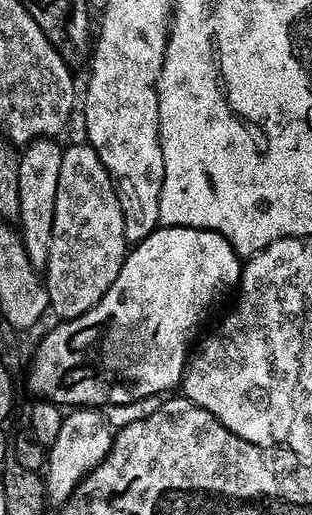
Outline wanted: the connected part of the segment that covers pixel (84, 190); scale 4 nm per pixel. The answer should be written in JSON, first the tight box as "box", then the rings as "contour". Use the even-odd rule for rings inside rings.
{"box":[44,145,128,321],"contour":[[[83,145],[83,147],[69,147],[67,146],[63,153],[63,164],[60,168],[60,183],[59,183],[59,193],[56,194],[56,211],[55,211],[55,228],[52,229],[52,243],[51,243],[51,253],[48,257],[48,263],[44,270],[44,284],[47,289],[48,294],[50,295],[50,311],[53,312],[55,315],[58,314],[57,317],[59,320],[65,321],[67,319],[79,319],[81,315],[84,313],[88,313],[90,310],[93,309],[93,307],[98,304],[99,301],[102,300],[102,298],[105,297],[105,295],[108,293],[108,289],[112,289],[112,285],[116,281],[116,277],[120,277],[120,269],[124,264],[126,264],[126,257],[128,254],[128,244],[126,242],[126,226],[124,225],[124,213],[120,209],[120,201],[118,200],[118,194],[116,193],[116,189],[114,188],[114,182],[110,180],[110,174],[108,173],[108,169],[104,169],[104,165],[100,161],[100,157],[96,153],[96,149],[94,147],[91,147],[89,145]]]}

